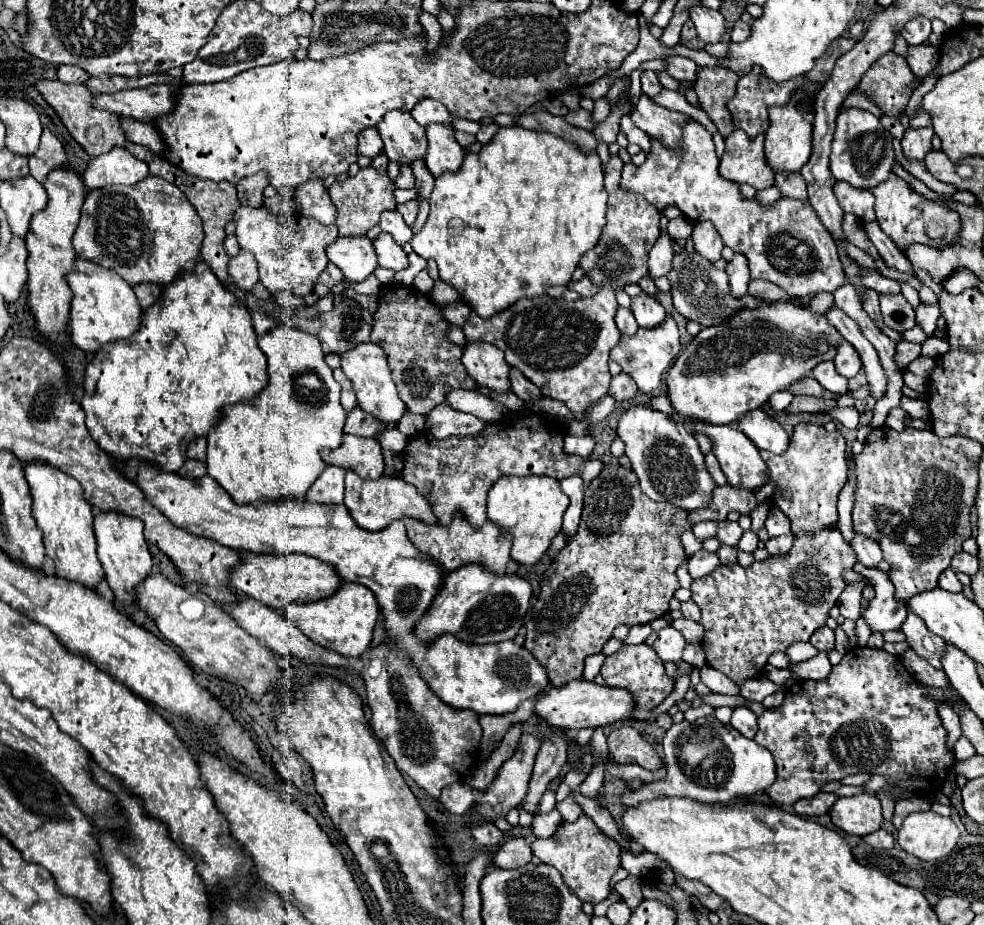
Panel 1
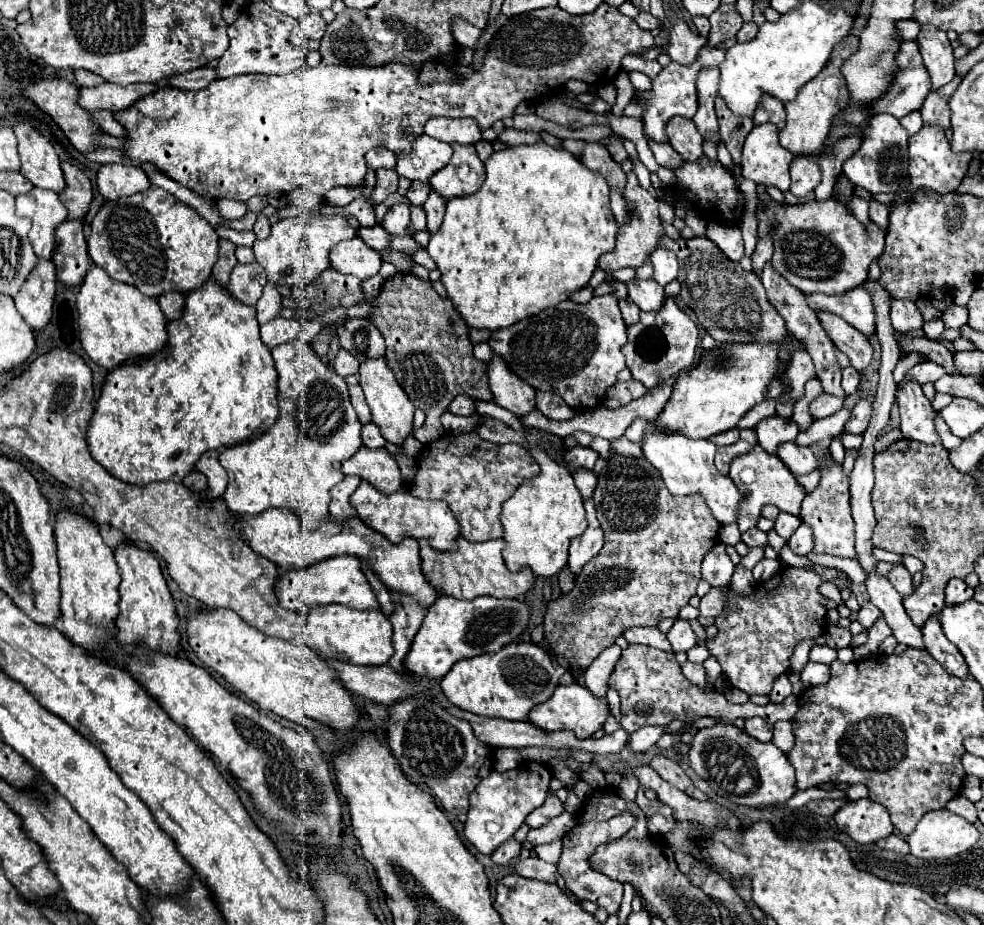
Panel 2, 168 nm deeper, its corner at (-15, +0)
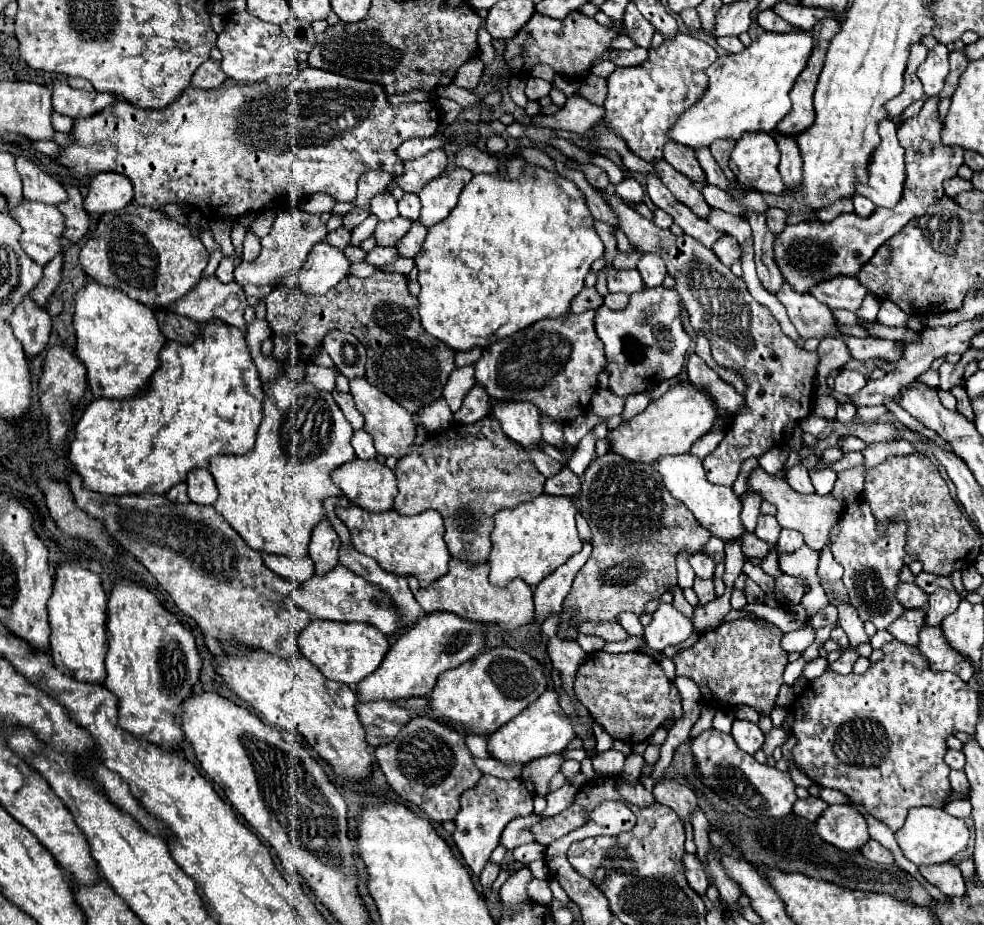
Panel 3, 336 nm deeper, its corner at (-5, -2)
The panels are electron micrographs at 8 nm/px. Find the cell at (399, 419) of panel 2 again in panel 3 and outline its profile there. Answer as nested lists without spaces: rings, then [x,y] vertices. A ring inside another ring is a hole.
[[[351,378],[349,380],[349,388],[351,388],[349,392],[351,392],[353,400],[355,400],[357,410],[365,418],[363,430],[373,436],[377,452],[383,454],[383,456],[403,458],[409,452],[409,448],[413,446],[413,438],[415,438],[413,414],[405,412],[405,408],[401,408],[401,404],[397,404],[395,400],[385,396],[381,390],[377,390],[373,384],[369,384],[365,378]]]

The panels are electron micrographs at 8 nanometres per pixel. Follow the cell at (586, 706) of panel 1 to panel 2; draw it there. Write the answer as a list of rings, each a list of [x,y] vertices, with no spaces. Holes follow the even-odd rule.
[[[573,682],[569,686],[559,686],[555,690],[555,694],[547,702],[543,702],[543,706],[535,706],[535,710],[531,710],[531,714],[529,714],[529,722],[545,732],[569,730],[575,734],[575,738],[585,740],[585,738],[591,738],[591,734],[603,726],[603,722],[609,714],[611,712],[609,712],[607,700],[593,696],[585,686]]]

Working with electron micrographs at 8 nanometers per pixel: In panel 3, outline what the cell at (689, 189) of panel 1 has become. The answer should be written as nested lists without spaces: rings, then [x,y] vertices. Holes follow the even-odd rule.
[[[927,98],[921,112],[905,120],[897,128],[897,138],[905,148],[905,188],[903,196],[893,208],[877,208],[871,216],[861,218],[857,214],[839,214],[831,222],[799,222],[787,226],[775,238],[775,264],[781,270],[785,282],[795,292],[809,292],[815,284],[831,280],[835,276],[859,276],[861,268],[871,260],[873,252],[897,234],[907,222],[923,216],[929,206],[933,206],[943,196],[943,180],[957,176],[963,164],[963,148],[949,148],[941,144],[941,128],[937,98]]]

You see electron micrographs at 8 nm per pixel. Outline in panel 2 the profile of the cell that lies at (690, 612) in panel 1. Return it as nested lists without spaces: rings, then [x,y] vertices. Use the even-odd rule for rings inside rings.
[[[711,588],[701,598],[701,604],[699,604],[701,616],[719,616],[725,608],[725,602],[727,602],[727,594],[721,588]]]

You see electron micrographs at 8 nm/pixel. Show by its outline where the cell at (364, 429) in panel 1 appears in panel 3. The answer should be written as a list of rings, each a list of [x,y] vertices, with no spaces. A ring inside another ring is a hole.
[[[357,430],[351,438],[351,444],[355,448],[357,458],[361,458],[361,460],[371,460],[377,456],[375,446],[373,446],[373,438],[365,430]]]

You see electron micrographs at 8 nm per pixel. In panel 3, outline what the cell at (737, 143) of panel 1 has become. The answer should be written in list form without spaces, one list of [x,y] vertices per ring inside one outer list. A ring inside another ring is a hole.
[[[747,132],[735,144],[729,166],[735,178],[751,190],[781,194],[785,184],[779,176],[779,148],[767,132]]]

